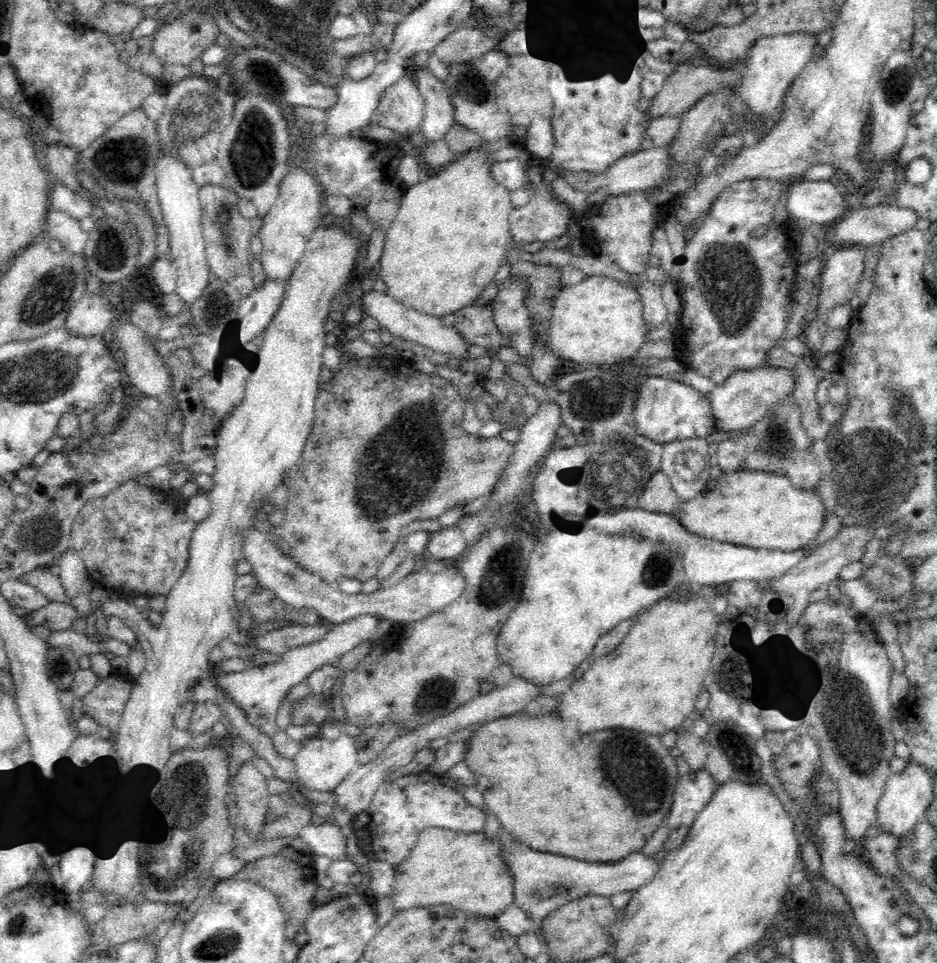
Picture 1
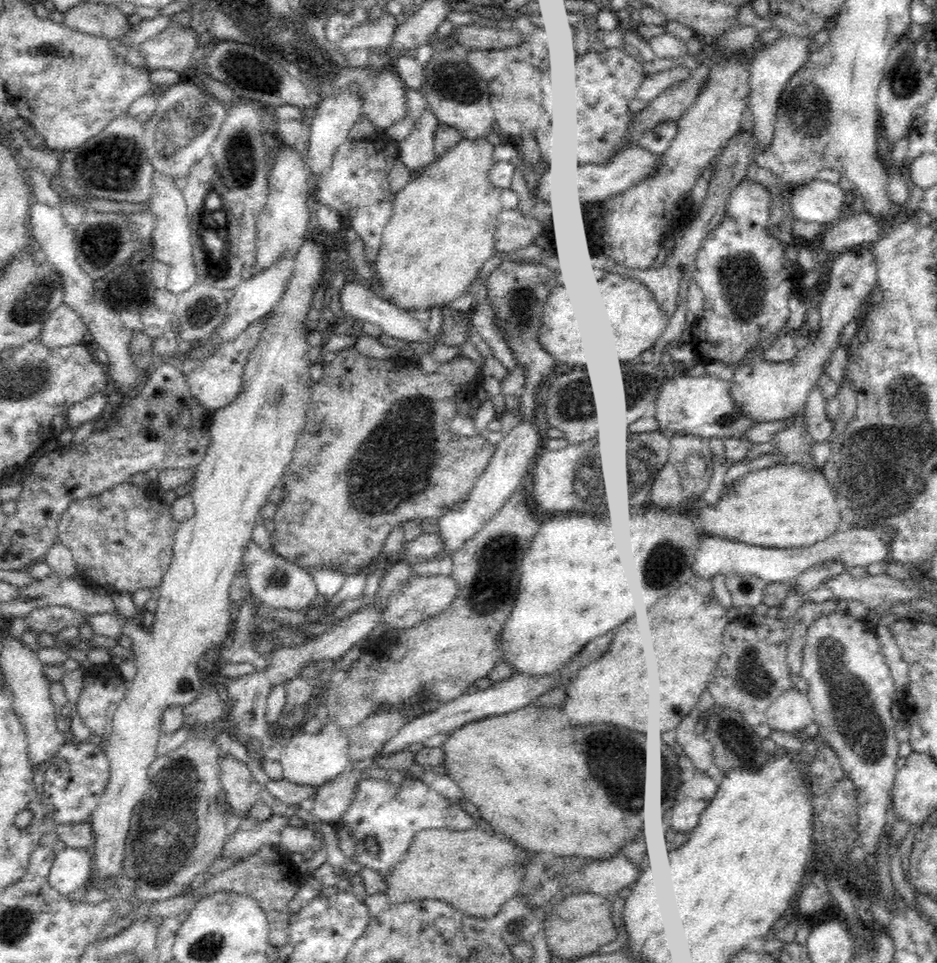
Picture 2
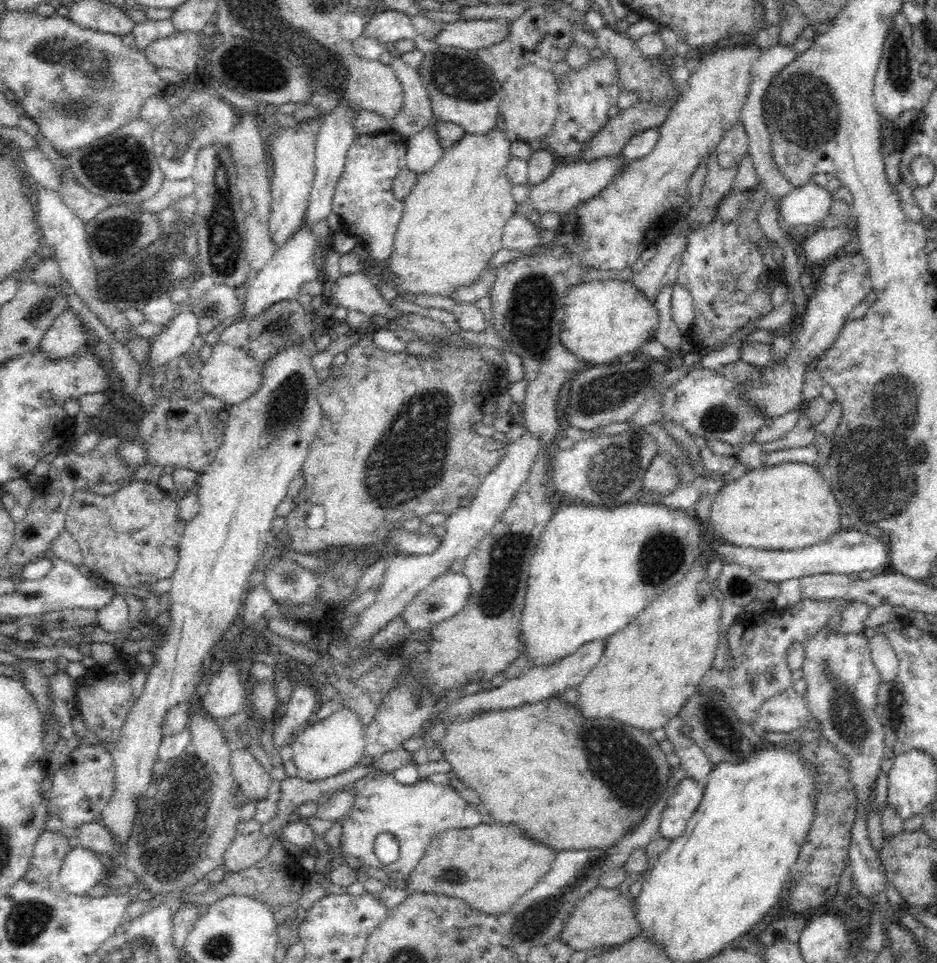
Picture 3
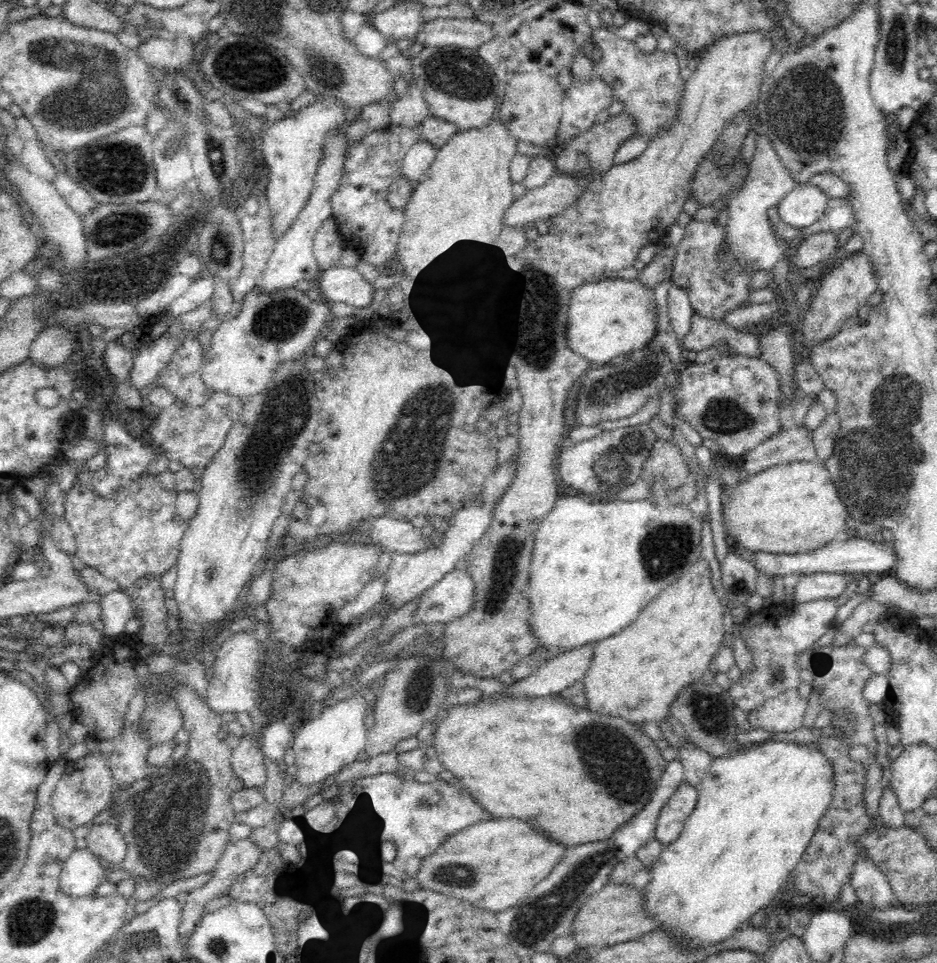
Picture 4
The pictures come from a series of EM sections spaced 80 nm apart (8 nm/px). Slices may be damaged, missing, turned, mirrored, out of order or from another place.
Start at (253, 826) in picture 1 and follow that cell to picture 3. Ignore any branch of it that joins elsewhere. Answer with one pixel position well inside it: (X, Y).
(248, 773)

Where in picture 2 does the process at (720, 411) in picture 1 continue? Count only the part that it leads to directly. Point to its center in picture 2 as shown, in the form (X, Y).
(767, 392)

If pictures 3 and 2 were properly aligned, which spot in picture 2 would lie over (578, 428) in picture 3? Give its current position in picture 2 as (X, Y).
(565, 430)

